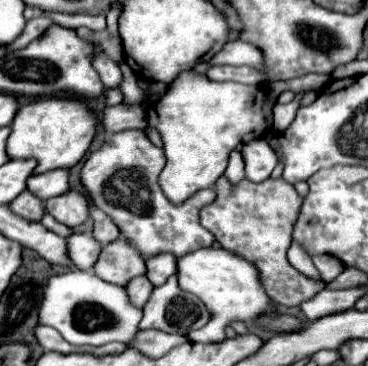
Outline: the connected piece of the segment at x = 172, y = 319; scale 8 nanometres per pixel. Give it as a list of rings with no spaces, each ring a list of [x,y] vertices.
[[[171,276],[163,286],[153,290],[151,300],[145,304],[141,330],[157,328],[171,334],[187,334],[203,328],[209,318],[203,302],[197,296],[183,292],[177,284],[177,276]]]

